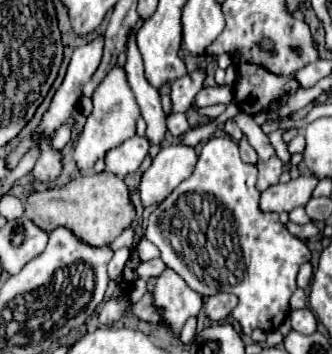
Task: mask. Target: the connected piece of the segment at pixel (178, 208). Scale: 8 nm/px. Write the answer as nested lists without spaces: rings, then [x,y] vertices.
[[[228,135],[212,137],[202,145],[194,173],[150,213],[144,233],[146,239],[160,249],[160,259],[194,291],[206,297],[220,291],[238,297],[240,303],[232,311],[232,319],[240,323],[244,335],[250,335],[254,329],[274,331],[284,323],[290,311],[288,301],[296,291],[298,269],[302,263],[310,261],[310,249],[280,223],[278,213],[264,213],[260,209],[260,191],[256,191],[254,185],[256,165],[240,159],[238,143],[234,143]]]

